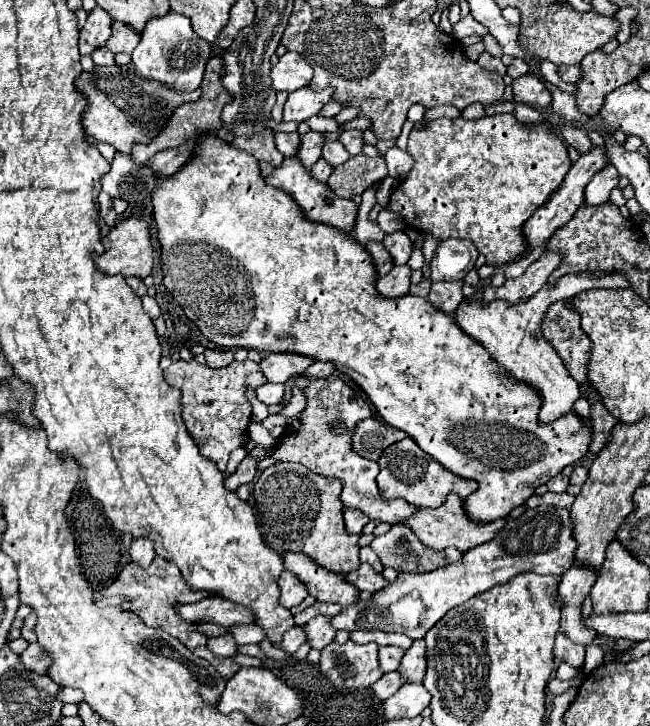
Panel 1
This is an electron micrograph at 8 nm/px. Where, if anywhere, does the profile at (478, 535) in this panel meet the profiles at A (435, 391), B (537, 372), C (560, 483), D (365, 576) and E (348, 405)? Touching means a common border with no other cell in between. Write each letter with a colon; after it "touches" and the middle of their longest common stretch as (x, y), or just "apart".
A: touches (476, 520)
B: apart
C: apart
D: apart
E: touches (409, 518)

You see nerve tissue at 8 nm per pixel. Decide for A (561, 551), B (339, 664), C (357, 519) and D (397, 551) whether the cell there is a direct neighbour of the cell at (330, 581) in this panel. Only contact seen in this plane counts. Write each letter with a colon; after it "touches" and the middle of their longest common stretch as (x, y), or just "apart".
A: touches (351, 603)
B: apart
C: apart
D: apart

